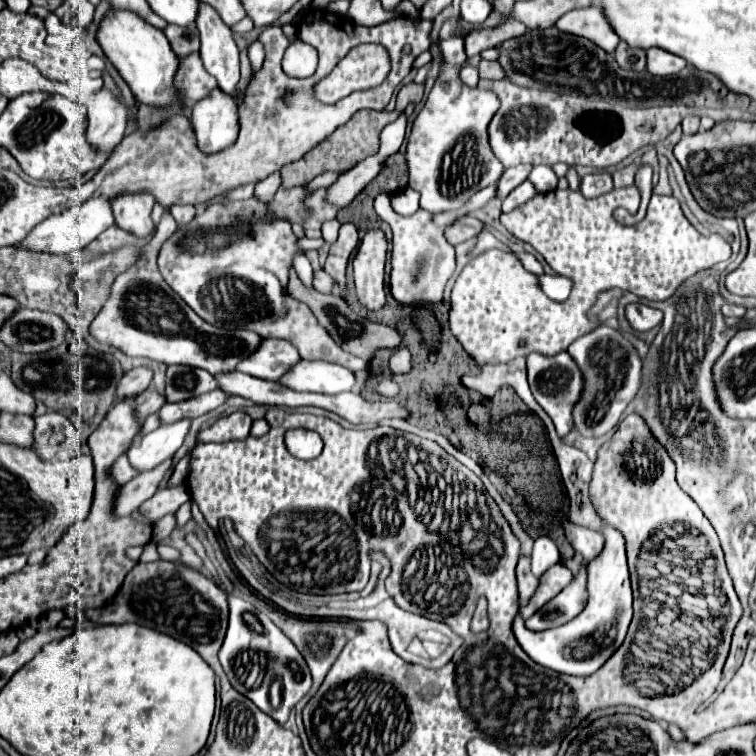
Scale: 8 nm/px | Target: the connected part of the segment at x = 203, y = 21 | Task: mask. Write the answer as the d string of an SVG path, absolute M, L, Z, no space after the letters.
M200 4L196 26L200 30L200 58L206 72L218 80L224 94L232 96L240 82L240 58L232 30L206 4Z

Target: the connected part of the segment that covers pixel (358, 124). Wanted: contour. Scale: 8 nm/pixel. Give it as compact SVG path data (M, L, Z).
M358 110L350 118L350 122L346 122L338 130L334 130L328 138L324 138L320 144L316 144L306 156L302 156L296 162L286 164L282 168L282 184L284 186L302 186L326 170L350 170L350 168L354 168L354 164L358 164L360 160L364 160L366 156L370 156L378 150L380 130L392 120L396 120L396 116L382 118L382 110L380 112L378 110Z

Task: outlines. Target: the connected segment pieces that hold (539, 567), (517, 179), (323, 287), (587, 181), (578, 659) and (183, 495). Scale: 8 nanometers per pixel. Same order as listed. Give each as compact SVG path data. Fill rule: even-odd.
M540 536L534 540L534 548L532 548L532 574L536 578L540 578L548 568L552 568L554 564L558 564L560 556L558 556L558 546L554 544L552 538L548 536Z
M516 166L516 168L506 168L500 182L496 182L496 198L504 200L510 190L514 190L518 184L522 184L528 178L530 166Z
M320 270L320 272L314 274L314 288L318 292L322 292L322 294L332 294L332 290L334 290L334 278L330 278L324 270Z
M596 172L596 174L586 174L580 180L580 192L586 198L594 198L598 194L604 194L606 190L612 188L612 174L608 172Z
M604 524L602 534L606 538L606 546L602 554L588 564L588 604L574 620L564 626L542 632L528 630L520 612L512 622L512 632L522 650L544 668L570 676L590 676L602 668L602 664L620 648L626 638L632 620L632 590L626 566L624 538L608 524Z
M184 484L160 488L150 500L146 500L140 510L150 522L158 522L166 514L174 514L184 502L188 502L188 490Z

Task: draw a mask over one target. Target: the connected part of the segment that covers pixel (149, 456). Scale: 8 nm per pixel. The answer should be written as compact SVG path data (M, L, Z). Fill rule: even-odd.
M182 418L172 424L160 424L156 430L142 436L142 440L128 450L128 458L132 466L144 472L144 470L152 470L162 460L172 456L182 446L190 430L190 424L192 424L190 418Z

